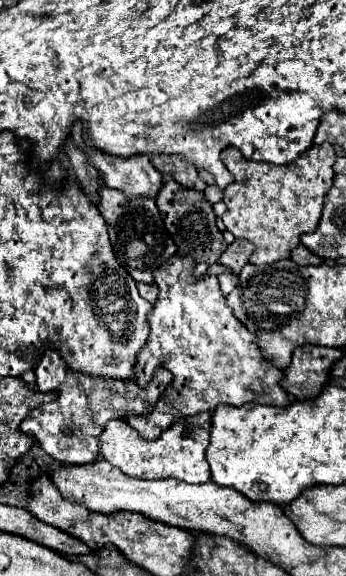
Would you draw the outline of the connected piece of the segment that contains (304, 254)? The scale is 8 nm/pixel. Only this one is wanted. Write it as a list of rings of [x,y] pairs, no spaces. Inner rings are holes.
[[[300,244],[296,250],[292,250],[292,256],[290,256],[290,258],[292,258],[296,264],[300,264],[300,266],[308,266],[308,264],[310,264],[310,266],[316,266],[316,264],[320,266],[320,264],[322,264],[322,258],[316,256],[316,254],[312,254],[312,252],[310,252],[306,246],[302,246],[302,244]]]

